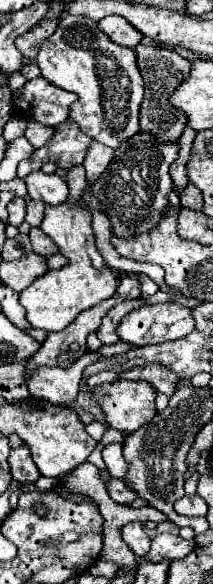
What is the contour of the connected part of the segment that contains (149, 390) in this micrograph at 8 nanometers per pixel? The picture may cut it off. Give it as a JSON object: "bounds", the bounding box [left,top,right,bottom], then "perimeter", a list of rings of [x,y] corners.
{"bounds":[94,380,156,432],"perimeter":[[[116,380],[94,388],[94,400],[106,414],[106,422],[120,432],[134,432],[148,424],[156,414],[156,388],[146,380]]]}

